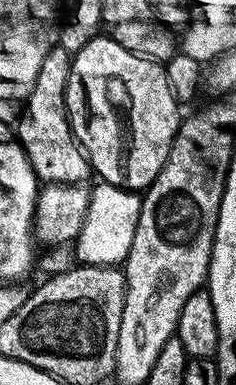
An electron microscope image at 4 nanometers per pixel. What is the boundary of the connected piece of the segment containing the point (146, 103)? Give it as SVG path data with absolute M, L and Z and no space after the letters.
M100 34L93 38L93 42L89 42L85 46L81 46L81 50L74 53L71 57L71 69L69 70L69 82L65 90L65 102L67 103L67 120L71 124L71 132L79 141L80 148L87 154L88 160L94 175L98 177L102 183L112 184L118 188L128 188L131 192L142 193L146 188L154 182L157 174L161 174L161 166L165 166L165 158L169 158L169 150L175 141L175 135L179 133L181 123L180 104L173 98L173 90L169 90L169 82L167 81L166 67L158 60L148 60L145 56L138 56L129 50L125 50L125 46L121 46L110 36Z

